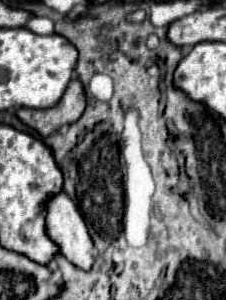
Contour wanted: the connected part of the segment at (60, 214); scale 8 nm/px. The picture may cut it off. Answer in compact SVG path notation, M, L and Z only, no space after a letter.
M65 192L51 196L45 204L45 230L57 244L59 252L75 266L89 270L93 266L93 240L87 234L87 226L77 206Z

